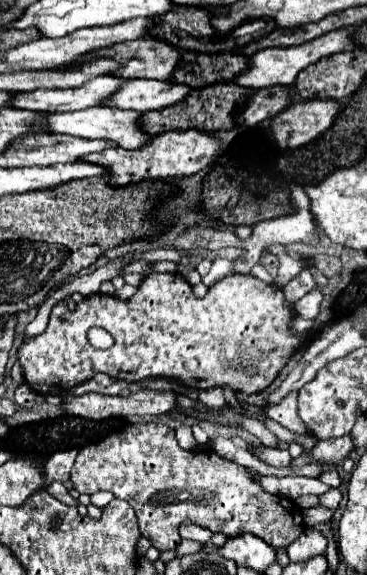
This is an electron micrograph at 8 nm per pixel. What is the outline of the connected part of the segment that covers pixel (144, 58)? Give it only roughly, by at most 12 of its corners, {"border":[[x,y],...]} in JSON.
{"border":[[139,38],[87,54],[113,58],[111,76],[167,80],[179,52]]}

